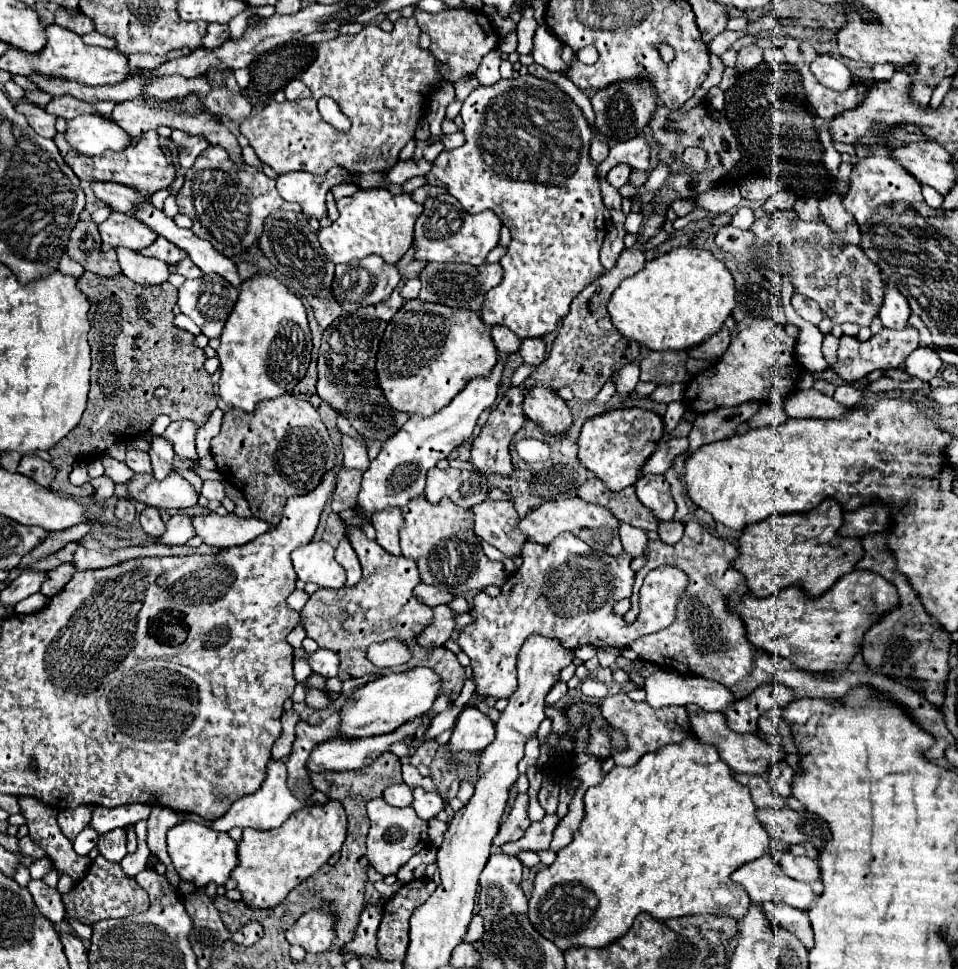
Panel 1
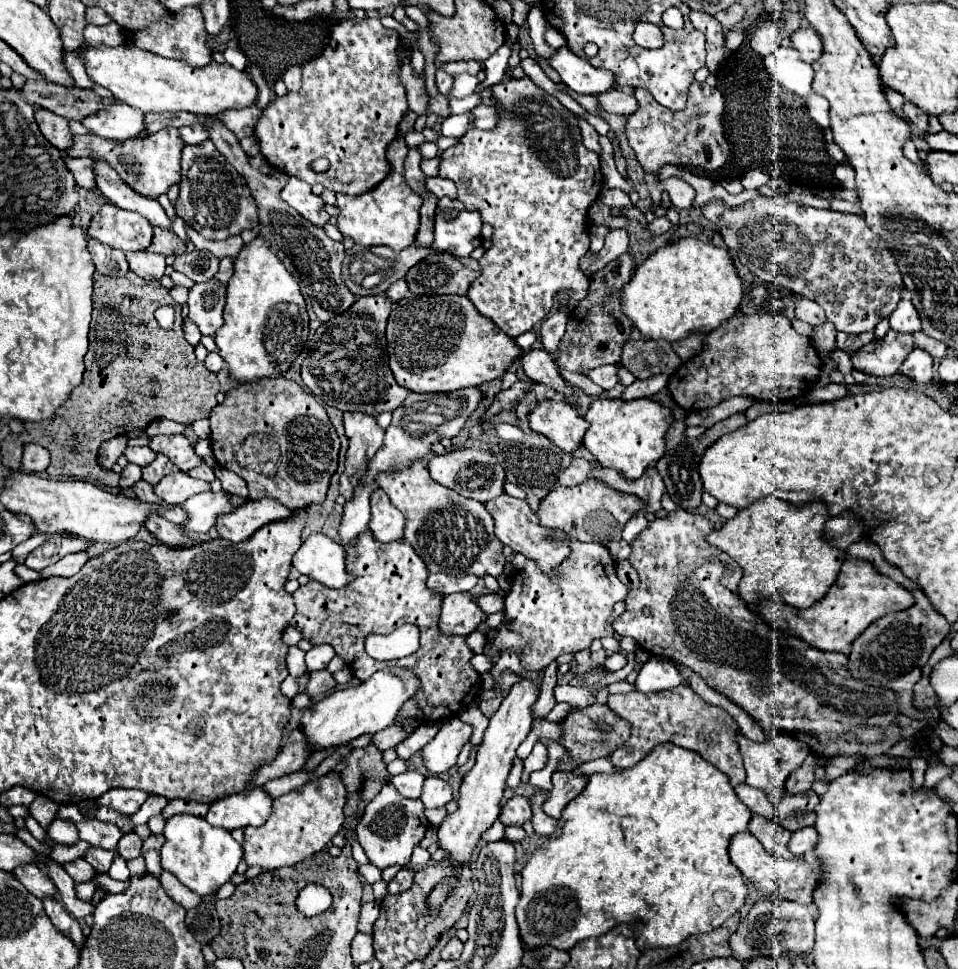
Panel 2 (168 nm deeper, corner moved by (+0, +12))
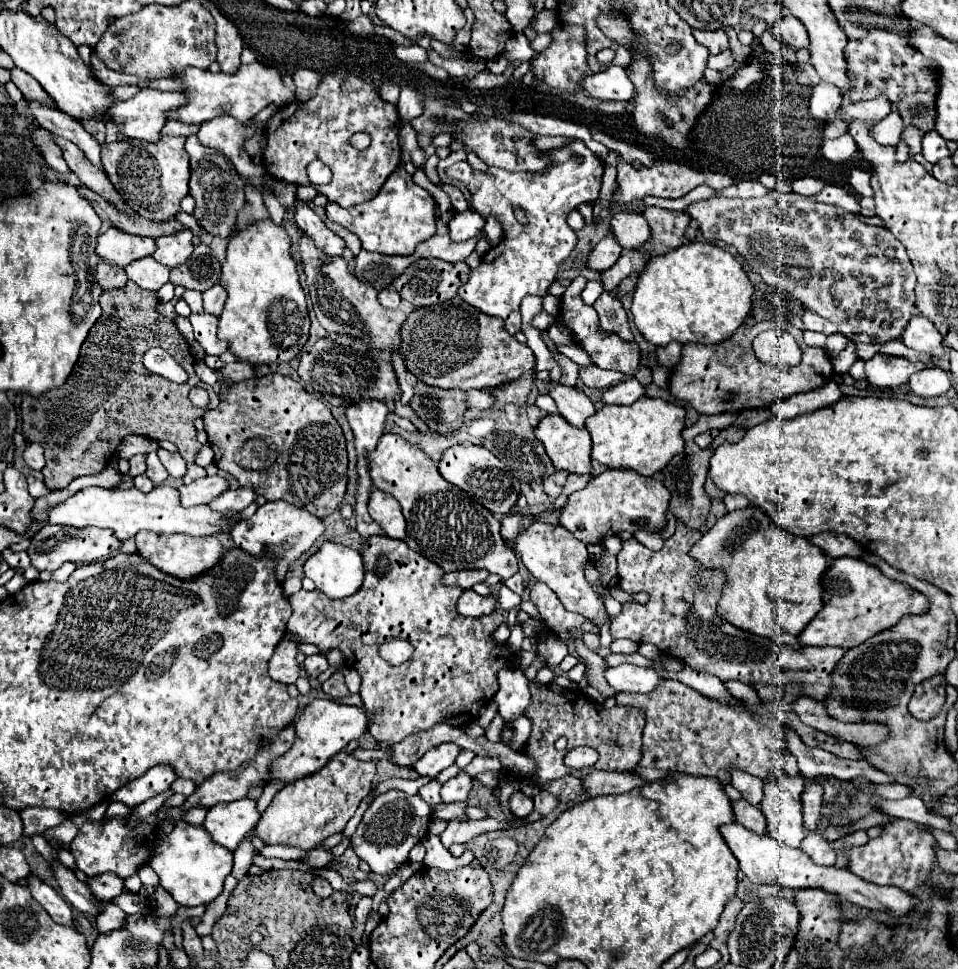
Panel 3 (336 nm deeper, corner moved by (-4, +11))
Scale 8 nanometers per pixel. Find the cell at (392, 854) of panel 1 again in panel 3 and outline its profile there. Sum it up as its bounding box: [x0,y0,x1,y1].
[350,789,432,875]

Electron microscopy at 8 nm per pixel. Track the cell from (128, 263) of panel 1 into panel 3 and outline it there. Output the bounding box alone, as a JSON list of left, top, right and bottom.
[126,257,170,291]

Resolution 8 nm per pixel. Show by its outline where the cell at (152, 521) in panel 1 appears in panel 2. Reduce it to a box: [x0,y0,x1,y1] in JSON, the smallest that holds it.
[144,514,192,548]

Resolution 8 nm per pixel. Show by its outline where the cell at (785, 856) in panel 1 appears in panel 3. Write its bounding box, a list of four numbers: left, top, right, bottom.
[732,799,768,835]

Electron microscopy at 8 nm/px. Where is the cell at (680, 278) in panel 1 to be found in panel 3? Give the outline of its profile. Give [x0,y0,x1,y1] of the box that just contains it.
[632,243,754,345]

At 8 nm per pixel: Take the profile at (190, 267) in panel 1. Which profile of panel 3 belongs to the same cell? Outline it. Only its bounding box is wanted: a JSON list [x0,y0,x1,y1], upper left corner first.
[170,245,220,293]

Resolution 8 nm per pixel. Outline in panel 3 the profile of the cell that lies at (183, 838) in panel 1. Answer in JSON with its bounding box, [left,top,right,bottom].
[150,823,232,907]

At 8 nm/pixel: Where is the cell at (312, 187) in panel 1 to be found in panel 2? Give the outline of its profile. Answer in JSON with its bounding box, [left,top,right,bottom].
[282,176,328,226]

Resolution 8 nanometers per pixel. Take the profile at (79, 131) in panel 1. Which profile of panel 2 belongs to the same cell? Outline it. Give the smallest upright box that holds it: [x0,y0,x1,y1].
[82,102,144,142]

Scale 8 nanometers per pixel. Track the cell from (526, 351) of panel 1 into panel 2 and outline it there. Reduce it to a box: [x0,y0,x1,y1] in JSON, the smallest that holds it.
[520,350,574,404]

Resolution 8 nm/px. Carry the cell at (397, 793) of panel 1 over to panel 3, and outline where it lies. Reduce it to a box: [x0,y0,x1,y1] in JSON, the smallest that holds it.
[420,781,442,807]

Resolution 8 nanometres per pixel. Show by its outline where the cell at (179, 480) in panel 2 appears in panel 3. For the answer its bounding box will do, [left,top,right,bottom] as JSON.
[178,475,228,507]

